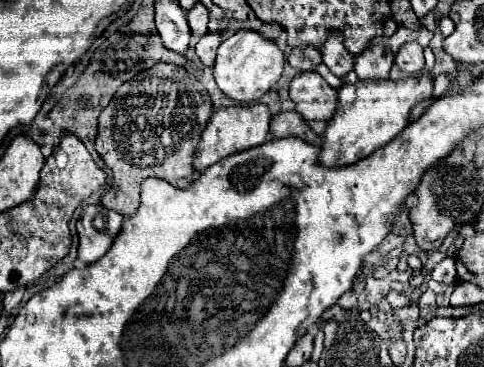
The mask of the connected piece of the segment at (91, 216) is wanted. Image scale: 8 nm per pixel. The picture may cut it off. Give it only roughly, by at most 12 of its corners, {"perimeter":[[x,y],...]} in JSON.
{"perimeter":[[87,205],[77,225],[79,259],[101,259],[121,213]]}

